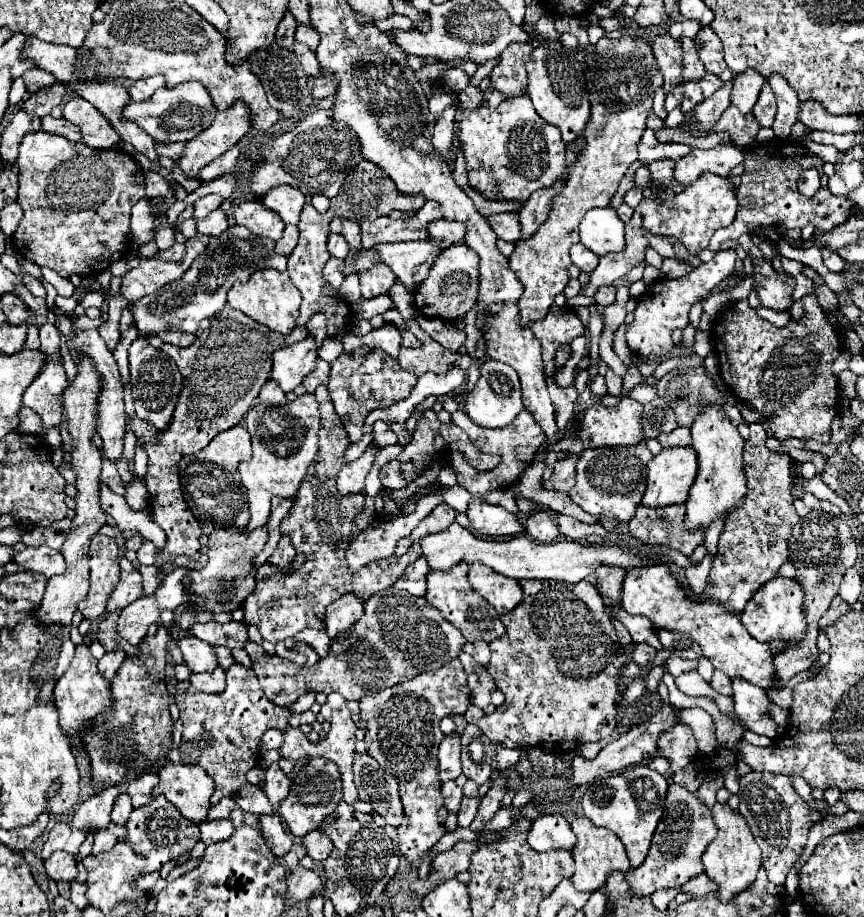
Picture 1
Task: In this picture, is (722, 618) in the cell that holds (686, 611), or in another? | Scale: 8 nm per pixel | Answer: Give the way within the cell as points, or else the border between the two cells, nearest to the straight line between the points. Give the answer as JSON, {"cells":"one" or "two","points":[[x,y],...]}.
{"cells":"one","points":[[709,620]]}

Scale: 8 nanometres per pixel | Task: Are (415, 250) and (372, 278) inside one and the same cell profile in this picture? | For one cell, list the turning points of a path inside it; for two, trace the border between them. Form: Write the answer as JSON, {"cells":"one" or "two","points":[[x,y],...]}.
{"cells":"two","points":[[377,259],[380,259],[391,268],[391,271],[396,275],[396,280]]}

